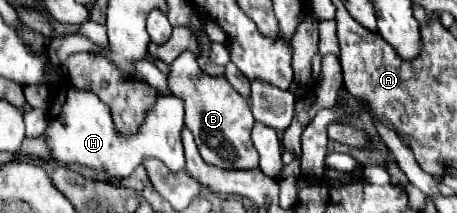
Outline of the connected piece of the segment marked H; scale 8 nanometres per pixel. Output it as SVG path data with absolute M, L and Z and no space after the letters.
M61 82L57 86L57 94L53 94L53 102L49 108L49 124L43 132L45 144L51 152L51 158L65 164L81 164L93 168L95 172L103 172L109 180L123 180L133 174L133 170L141 164L141 156L155 156L163 160L173 172L185 166L183 144L181 144L181 128L183 128L183 104L177 96L163 98L147 108L145 120L135 134L121 134L115 130L111 108L99 100L97 94L89 90L73 88L69 82Z

